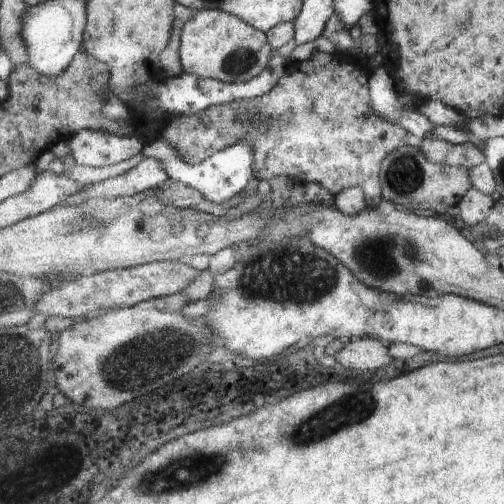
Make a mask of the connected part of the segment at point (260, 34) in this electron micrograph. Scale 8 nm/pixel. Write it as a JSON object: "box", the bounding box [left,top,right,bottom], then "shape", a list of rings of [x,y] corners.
{"box":[180,9,275,82],"shape":[[[221,9],[197,11],[182,30],[180,57],[183,70],[204,79],[247,82],[261,75],[274,55],[275,50],[269,47],[265,32]]]}

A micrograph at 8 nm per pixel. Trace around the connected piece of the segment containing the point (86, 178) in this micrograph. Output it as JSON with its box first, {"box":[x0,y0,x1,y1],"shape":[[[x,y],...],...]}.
{"box":[66,152,147,185],"shape":[[[141,152],[138,155],[133,155],[130,159],[107,167],[88,167],[76,164],[66,170],[66,174],[86,185],[92,185],[93,183],[102,183],[107,179],[125,174],[139,166],[139,163],[143,162],[146,158],[147,156]]]}

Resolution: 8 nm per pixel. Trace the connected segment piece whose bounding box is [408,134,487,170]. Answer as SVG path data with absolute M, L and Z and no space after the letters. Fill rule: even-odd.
M408 134L408 142L422 149L426 157L435 164L452 167L463 167L471 170L477 165L487 162L483 149L471 143L452 144L440 139L422 139Z

